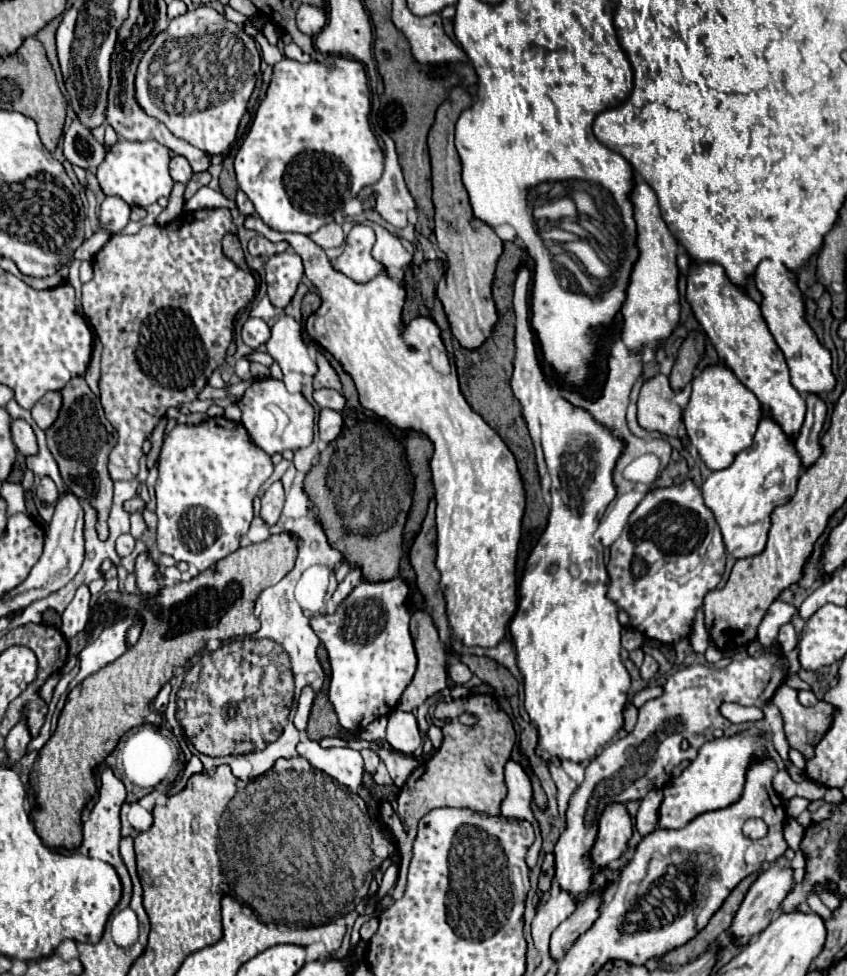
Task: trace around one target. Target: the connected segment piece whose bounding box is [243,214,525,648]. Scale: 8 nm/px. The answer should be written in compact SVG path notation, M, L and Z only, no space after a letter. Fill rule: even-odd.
M253 214L245 216L243 226L245 230L253 230L271 242L289 242L293 252L301 256L305 276L315 284L316 291L323 300L321 308L317 310L317 316L323 320L323 330L313 332L311 328L307 328L307 324L305 330L353 376L363 408L379 414L397 428L423 432L433 442L435 454L431 458L431 474L437 500L437 568L441 572L441 590L447 600L449 624L453 626L453 632L463 646L497 646L505 636L507 624L511 622L518 605L516 562L521 520L525 510L525 490L513 452L499 438L499 434L467 404L459 388L457 374L443 372L439 368L439 364L447 362L447 350L439 336L437 324L431 318L413 318L409 324L405 324L403 334L401 312L405 302L405 288L393 278L381 272L371 282L351 282L351 278L333 270L329 258L325 256L325 250L319 248L309 236L275 232L265 226L259 216ZM435 350L441 352L437 358L433 354Z

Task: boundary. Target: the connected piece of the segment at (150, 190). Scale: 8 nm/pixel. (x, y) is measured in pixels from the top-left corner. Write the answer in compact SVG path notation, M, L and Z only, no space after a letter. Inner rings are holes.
M119 138L113 144L97 170L97 180L101 190L109 196L121 196L129 206L149 206L155 204L161 196L171 194L171 176L169 176L169 154L167 148L155 140L147 142L129 142Z

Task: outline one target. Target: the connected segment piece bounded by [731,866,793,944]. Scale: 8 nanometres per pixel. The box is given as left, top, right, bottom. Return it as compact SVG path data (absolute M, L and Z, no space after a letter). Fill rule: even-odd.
M771 866L765 872L761 872L759 878L747 890L747 894L745 894L737 914L735 914L735 920L733 920L733 926L731 926L735 940L739 944L749 944L749 940L755 934L759 934L759 930L765 930L769 926L769 922L775 918L775 914L781 912L781 902L791 892L791 888L793 888L793 868L791 866L785 866L785 868Z

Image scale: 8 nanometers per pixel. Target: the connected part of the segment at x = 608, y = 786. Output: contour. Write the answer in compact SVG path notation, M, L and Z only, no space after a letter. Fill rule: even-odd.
M775 600L759 630L759 656L753 658L735 658L729 666L717 670L701 664L691 664L687 668L681 668L675 672L667 684L665 694L661 698L649 700L639 708L639 720L633 732L619 738L617 742L611 742L603 748L599 758L591 762L585 770L585 782L575 790L569 810L567 810L567 828L561 834L557 846L555 846L555 878L553 884L557 884L561 890L569 890L573 896L579 896L583 892L589 892L593 870L589 864L589 850L597 838L597 824L601 818L601 812L607 804L615 802L627 802L633 794L647 794L655 788L663 788L671 780L673 768L685 758L685 752L681 750L681 740L687 740L691 746L691 760L695 760L695 754L703 746L703 742L709 742L713 738L715 728L727 730L731 722L721 714L723 702L735 702L741 706L763 706L767 700L771 700L777 692L777 688L783 682L771 682L773 676L781 676L781 664L777 658L775 642L779 636L779 628L783 624L793 622L793 616L797 614L797 608L789 602Z

